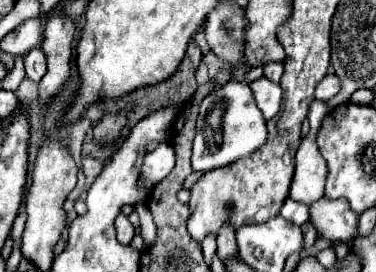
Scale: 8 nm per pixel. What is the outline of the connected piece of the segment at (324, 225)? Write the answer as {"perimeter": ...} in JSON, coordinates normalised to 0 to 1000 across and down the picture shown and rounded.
{"perimeter":[[[846,735],[824,750],[824,816],[867,882],[936,890],[952,846],[952,787],[920,735]]]}

